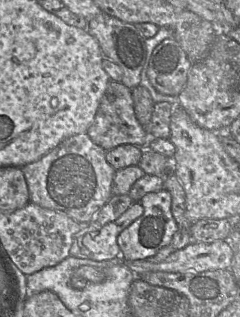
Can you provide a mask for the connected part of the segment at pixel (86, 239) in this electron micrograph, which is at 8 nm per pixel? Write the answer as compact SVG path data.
M133 202L129 209L127 209L119 218L104 226L93 223L92 221L88 224L81 224L81 229L74 235L69 256L95 261L110 260L119 256L121 251L117 244L118 235L138 219L143 214L143 211L144 208L140 202Z

